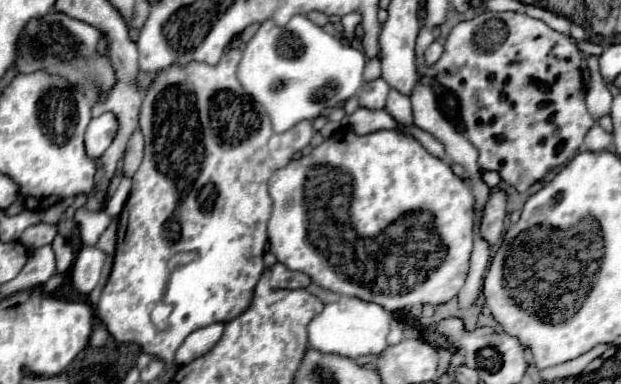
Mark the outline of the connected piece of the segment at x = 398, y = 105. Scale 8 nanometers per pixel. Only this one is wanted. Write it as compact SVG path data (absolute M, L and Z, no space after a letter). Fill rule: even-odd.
M390 90L388 94L388 102L386 102L386 110L388 114L392 114L398 122L402 122L406 126L406 130L412 126L412 108L410 108L410 98L406 98L402 92L398 90Z

